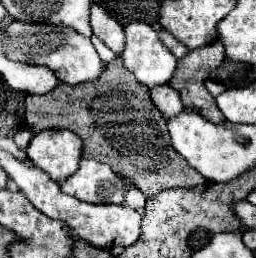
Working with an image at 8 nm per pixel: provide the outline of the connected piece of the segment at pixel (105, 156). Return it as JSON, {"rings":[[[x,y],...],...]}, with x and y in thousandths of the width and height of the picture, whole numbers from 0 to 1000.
{"rings":[[[477,225],[438,233],[414,256],[414,279],[367,318],[297,326],[297,333],[234,318],[219,333],[219,349],[203,349],[188,364],[164,364],[164,372],[109,364],[102,372],[102,473],[133,496],[133,512],[164,512],[180,496],[258,496],[258,504],[297,512],[328,543],[328,605],[336,612],[359,612],[359,620],[375,612],[383,628],[422,636],[453,674],[516,698],[523,721],[563,760],[602,760],[648,729],[750,729],[758,713],[805,705],[805,690],[789,674],[773,674],[758,651],[742,651],[727,636],[727,620],[672,574],[656,496],[648,496],[648,457],[602,411],[602,395],[586,380],[586,341],[547,326],[508,287],[508,271],[484,264]]]}

